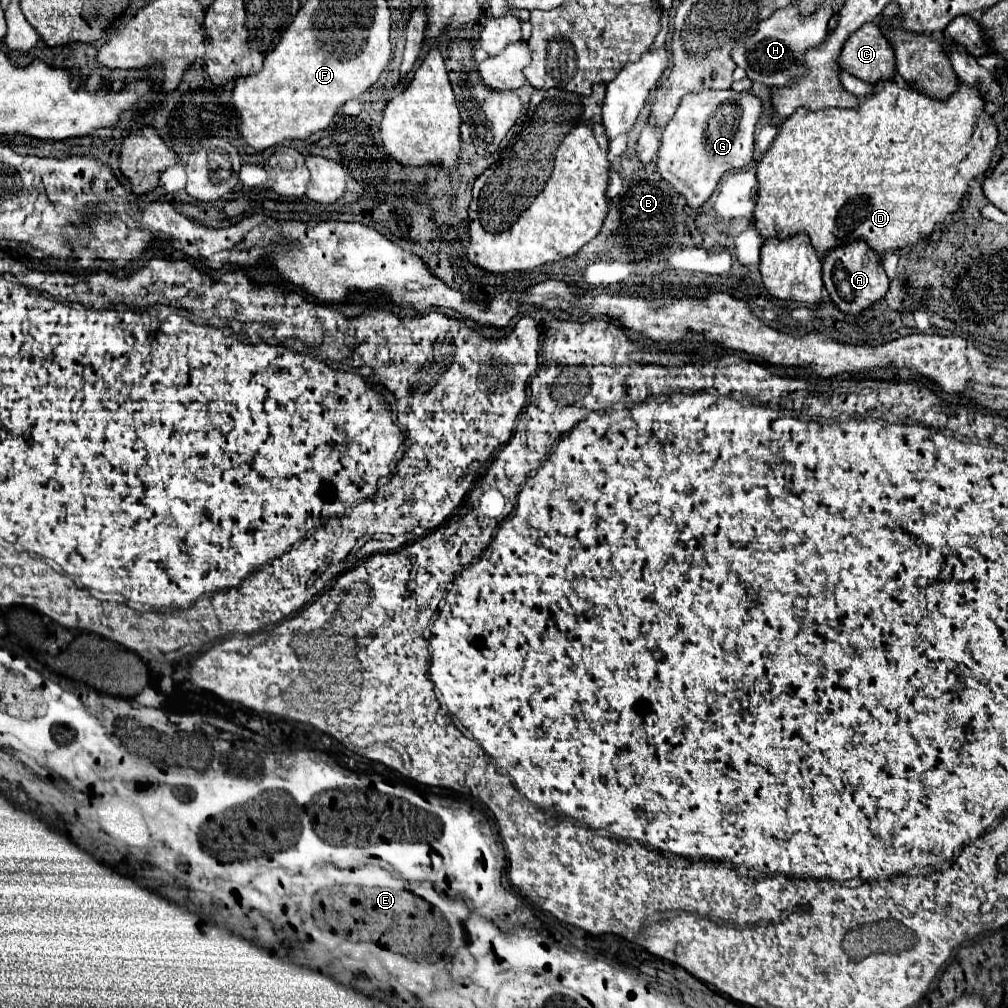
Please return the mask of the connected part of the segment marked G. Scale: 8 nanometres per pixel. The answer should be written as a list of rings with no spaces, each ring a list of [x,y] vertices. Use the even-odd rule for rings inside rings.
[[[703,89],[687,93],[673,119],[663,129],[657,171],[691,207],[703,205],[723,173],[743,169],[753,159],[753,131],[761,113],[763,103],[751,91]]]

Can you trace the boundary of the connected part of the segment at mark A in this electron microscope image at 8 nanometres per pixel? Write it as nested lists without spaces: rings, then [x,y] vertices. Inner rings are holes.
[[[855,239],[843,247],[829,249],[823,255],[823,285],[829,291],[829,297],[845,313],[859,313],[877,299],[881,299],[889,289],[889,279],[883,265],[879,263],[877,251],[873,251],[867,241]]]

